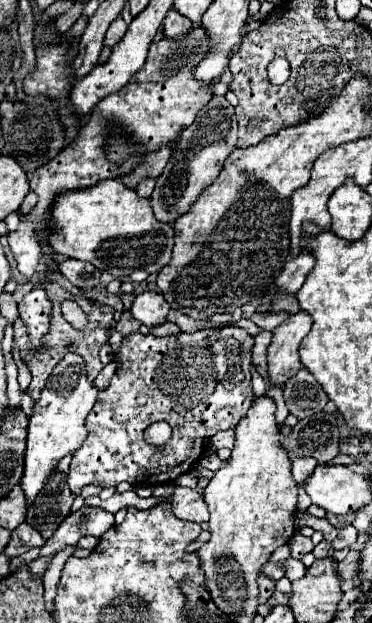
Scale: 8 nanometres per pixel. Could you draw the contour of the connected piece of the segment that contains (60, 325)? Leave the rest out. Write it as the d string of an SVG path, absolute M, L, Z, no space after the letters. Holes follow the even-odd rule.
M56 282L48 284L48 286L46 286L46 292L48 292L48 298L52 300L52 304L54 304L54 310L52 310L50 332L48 332L46 338L44 338L44 352L32 356L32 382L30 382L30 386L28 386L28 394L32 396L32 400L38 400L40 390L44 388L47 379L50 374L52 374L54 366L60 362L60 358L62 358L66 352L78 352L78 354L86 360L86 374L88 374L90 380L94 380L94 378L98 376L98 372L100 372L102 366L104 366L104 364L100 362L100 358L98 358L98 350L100 350L100 346L102 346L104 342L108 342L108 328L110 328L112 314L114 314L114 310L112 310L110 306L104 306L104 304L90 304L90 302L88 302L86 298L82 298L82 296L72 296L68 290L64 290L64 288L62 288L60 284L56 284ZM64 300L74 300L74 302L78 302L78 306L86 312L86 316L88 316L88 326L86 326L84 330L76 330L76 328L72 328L72 326L64 320L64 316L62 316L62 312L60 312L60 304L62 304Z

